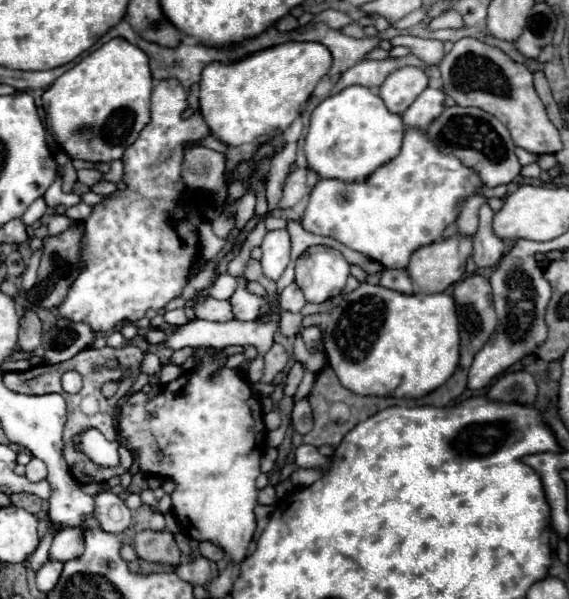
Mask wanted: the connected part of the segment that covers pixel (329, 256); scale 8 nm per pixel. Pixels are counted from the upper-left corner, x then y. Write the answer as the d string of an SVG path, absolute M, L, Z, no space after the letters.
M314 245L296 261L296 285L304 291L308 303L334 299L346 287L350 265L338 249Z

